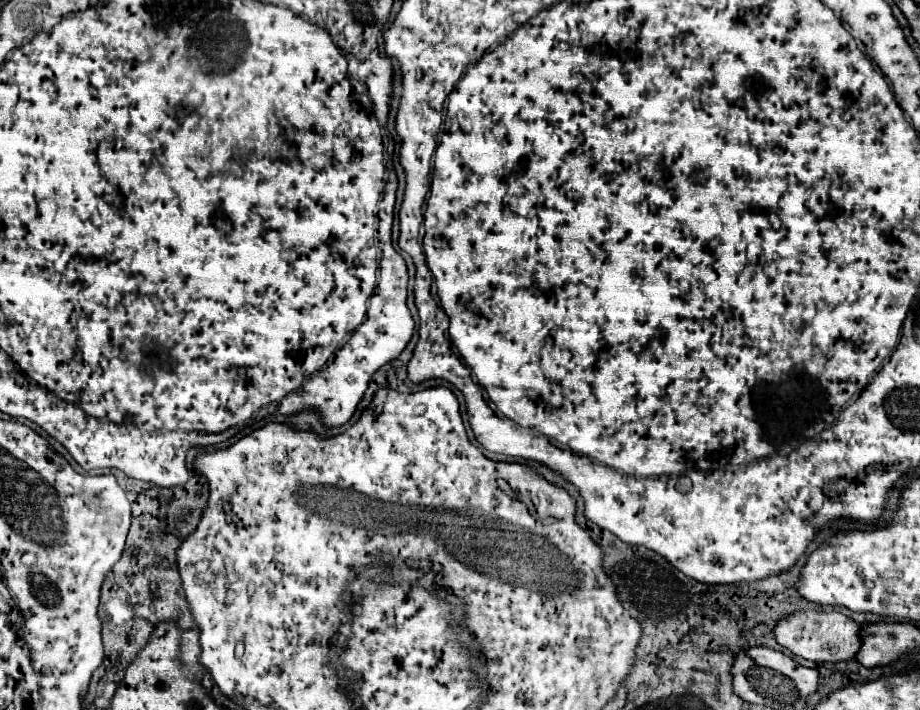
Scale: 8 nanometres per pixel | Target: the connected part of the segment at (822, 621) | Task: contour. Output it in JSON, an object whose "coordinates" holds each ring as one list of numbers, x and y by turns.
{"coordinates":[[799,609,793,615,781,619,775,629,775,639,781,647,793,655,811,659,811,661,849,661,861,647,859,625,843,613,837,611,817,611,817,609]]}

